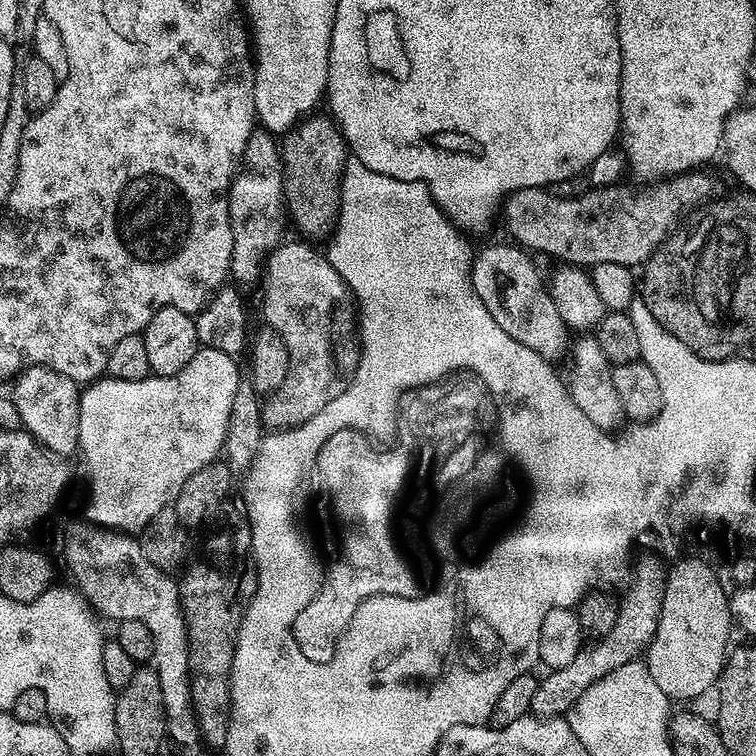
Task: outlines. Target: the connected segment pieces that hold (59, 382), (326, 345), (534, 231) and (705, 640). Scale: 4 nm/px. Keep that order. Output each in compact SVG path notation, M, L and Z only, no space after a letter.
M48 367L25 368L13 381L12 399L18 408L21 425L53 455L66 458L77 451L80 388L76 381Z
M278 243L268 253L262 265L264 304L272 308L270 324L288 347L286 378L278 391L269 395L262 404L262 421L268 430L297 428L302 422L314 418L314 414L318 414L322 406L330 406L330 402L334 402L338 394L347 390L352 363L358 359L358 309L353 301L352 292L337 272L325 266L326 256L323 251L315 252L308 245L311 243L300 243L304 244Z
M693 170L684 173L683 176L673 176L665 179L663 183L656 182L651 186L644 186L641 192L636 192L631 196L630 193L624 189L624 186L613 186L610 188L596 188L595 190L589 190L578 197L572 197L569 200L566 198L554 197L553 194L547 192L542 188L518 188L515 192L511 192L509 196L504 197L502 201L502 216L504 212L504 228L509 232L511 239L515 241L519 247L527 250L529 253L537 254L536 252L545 252L548 256L553 256L556 262L564 262L574 264L577 266L593 266L602 262L616 262L621 263L622 266L626 266L631 269L635 269L637 266L643 266L647 264L651 256L656 253L657 248L668 239L670 233L685 219L684 215L695 206L699 200L707 201L709 199L708 191L712 188L712 180L708 176L703 176L703 171Z
M695 556L687 557L676 566L667 569L658 626L655 637L644 654L644 663L650 670L650 676L672 702L692 700L709 689L711 691L719 679L730 648L728 636L730 626L732 627L732 615L729 593L727 590L725 592L709 561Z

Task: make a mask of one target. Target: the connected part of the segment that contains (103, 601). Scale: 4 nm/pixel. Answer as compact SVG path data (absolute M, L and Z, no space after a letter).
M87 522L72 524L64 532L64 560L76 579L81 593L91 602L101 617L109 616L112 622L129 620L142 622L154 634L154 654L151 663L162 682L162 700L166 710L168 735L171 743L184 748L196 748L202 744L202 733L192 708L192 673L188 670L188 624L184 620L184 605L180 602L180 585L169 573L158 570L150 558L140 549L139 539L115 530L101 530Z

